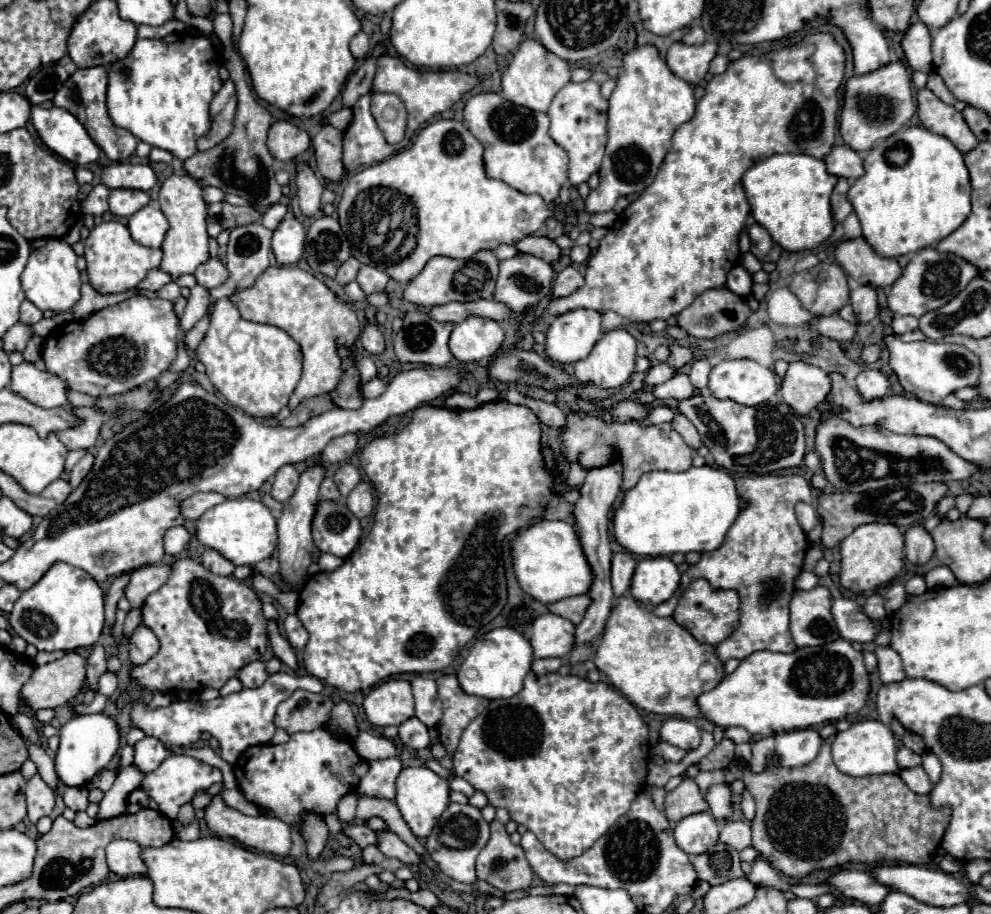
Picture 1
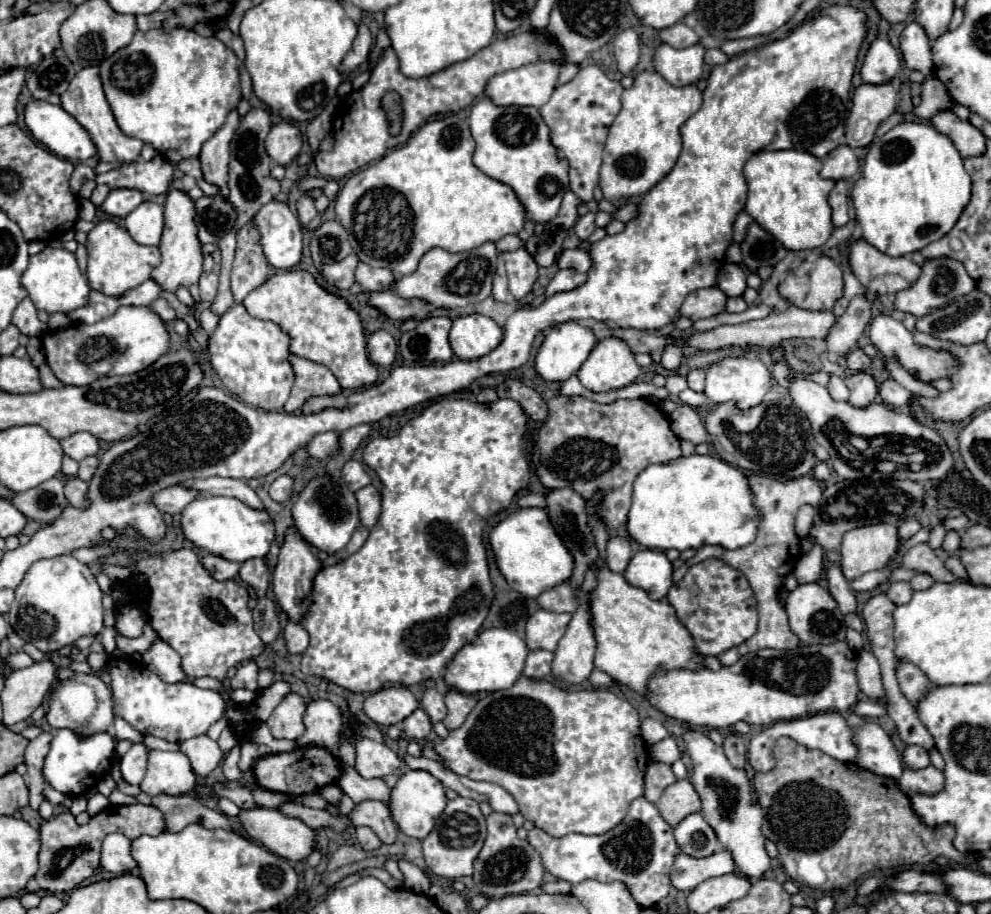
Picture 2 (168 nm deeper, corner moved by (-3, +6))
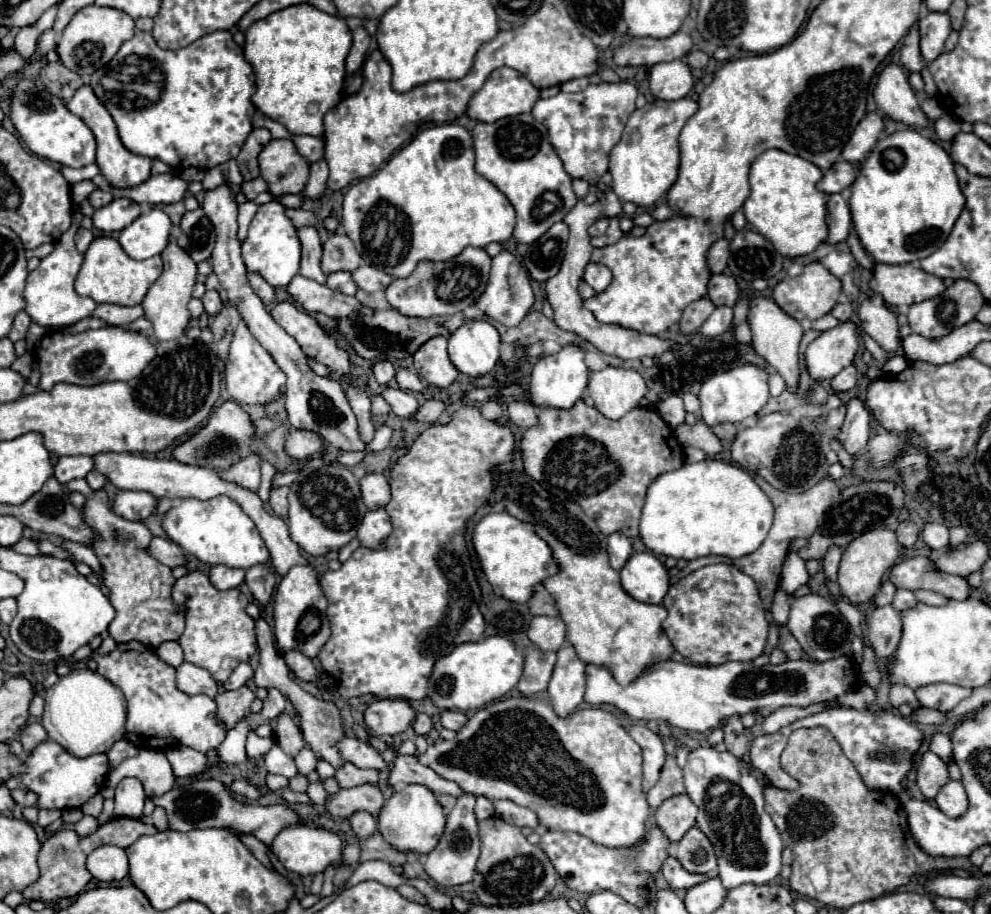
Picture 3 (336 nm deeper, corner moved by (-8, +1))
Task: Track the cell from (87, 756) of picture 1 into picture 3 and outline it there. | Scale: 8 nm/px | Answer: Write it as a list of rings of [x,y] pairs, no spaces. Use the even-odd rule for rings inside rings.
[[[46,741],[36,747],[36,751],[26,759],[26,773],[22,775],[24,787],[32,789],[38,795],[38,807],[48,807],[48,809],[72,809],[72,807],[82,807],[86,799],[94,797],[106,781],[108,773],[108,757],[106,753],[90,755],[86,759],[74,759],[68,751],[62,751],[58,743]]]

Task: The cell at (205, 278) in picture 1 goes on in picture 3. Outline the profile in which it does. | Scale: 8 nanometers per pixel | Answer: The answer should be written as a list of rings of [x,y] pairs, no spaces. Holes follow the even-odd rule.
[[[214,289],[204,293],[202,303],[204,303],[204,309],[206,309],[206,313],[208,313],[208,315],[216,315],[216,313],[220,313],[220,309],[222,309],[220,295],[218,295],[218,291],[214,291]]]

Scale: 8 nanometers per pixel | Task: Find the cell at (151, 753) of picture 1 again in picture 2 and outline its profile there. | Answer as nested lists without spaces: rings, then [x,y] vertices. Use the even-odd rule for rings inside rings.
[[[133,744],[129,752],[121,758],[121,776],[127,784],[139,784],[145,776],[147,766],[147,746],[145,744]]]

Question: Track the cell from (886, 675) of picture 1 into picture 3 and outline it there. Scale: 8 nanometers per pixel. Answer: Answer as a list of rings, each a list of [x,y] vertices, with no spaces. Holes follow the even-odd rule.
[[[932,683],[926,687],[918,687],[914,693],[922,707],[936,711],[950,711],[958,701],[970,695],[970,689],[948,683]]]

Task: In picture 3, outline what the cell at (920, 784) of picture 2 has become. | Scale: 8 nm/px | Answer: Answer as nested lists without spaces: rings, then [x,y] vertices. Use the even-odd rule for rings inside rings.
[[[952,781],[946,783],[946,787],[942,787],[942,791],[938,791],[936,795],[936,805],[948,815],[948,817],[958,817],[968,809],[968,799],[966,799],[966,791],[962,787],[960,781]]]

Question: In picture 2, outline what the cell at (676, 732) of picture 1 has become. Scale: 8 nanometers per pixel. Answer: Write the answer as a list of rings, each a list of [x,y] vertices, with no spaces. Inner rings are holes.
[[[687,732],[685,734],[685,752],[693,762],[693,772],[689,774],[689,782],[697,790],[701,798],[701,814],[705,822],[713,828],[721,846],[731,852],[735,870],[747,878],[761,878],[769,866],[771,858],[765,850],[765,836],[761,832],[763,824],[763,810],[753,796],[753,786],[743,768],[735,768],[729,764],[721,746],[715,746],[707,736],[701,732]]]

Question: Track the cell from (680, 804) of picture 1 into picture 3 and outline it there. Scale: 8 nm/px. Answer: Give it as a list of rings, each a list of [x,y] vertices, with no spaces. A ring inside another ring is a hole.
[[[682,793],[666,799],[654,813],[658,827],[668,835],[670,841],[680,841],[684,833],[696,825],[698,807],[694,807],[692,799]]]

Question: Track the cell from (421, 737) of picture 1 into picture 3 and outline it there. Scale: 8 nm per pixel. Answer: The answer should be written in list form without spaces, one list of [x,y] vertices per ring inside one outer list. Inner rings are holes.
[[[418,713],[412,727],[414,727],[416,735],[428,735],[430,729],[432,729],[432,719],[426,713]]]

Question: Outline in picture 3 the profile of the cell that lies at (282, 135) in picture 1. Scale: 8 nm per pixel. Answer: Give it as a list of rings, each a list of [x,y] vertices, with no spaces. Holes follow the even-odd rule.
[[[272,139],[258,155],[258,161],[262,177],[268,181],[268,191],[274,197],[304,189],[310,167],[290,139]]]

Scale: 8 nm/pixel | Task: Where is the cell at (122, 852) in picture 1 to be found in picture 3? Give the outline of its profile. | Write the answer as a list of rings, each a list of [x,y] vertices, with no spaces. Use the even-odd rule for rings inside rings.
[[[102,845],[96,851],[92,851],[88,855],[86,867],[94,879],[106,881],[106,883],[120,881],[120,879],[128,877],[128,873],[130,873],[126,851],[122,847],[114,847],[114,845]]]

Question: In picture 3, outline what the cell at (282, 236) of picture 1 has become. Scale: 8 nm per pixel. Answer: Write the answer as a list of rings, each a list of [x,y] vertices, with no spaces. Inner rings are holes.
[[[270,201],[258,207],[254,215],[248,237],[242,243],[242,257],[248,271],[260,273],[272,287],[288,285],[294,275],[300,271],[300,239],[294,223],[286,215],[286,207],[278,201]]]

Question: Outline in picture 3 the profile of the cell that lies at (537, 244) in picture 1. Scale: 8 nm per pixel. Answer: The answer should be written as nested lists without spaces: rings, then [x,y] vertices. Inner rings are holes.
[[[588,263],[586,265],[586,271],[584,271],[584,281],[596,291],[596,293],[600,293],[600,291],[604,291],[608,285],[610,285],[610,281],[612,281],[612,271],[606,267],[606,265],[600,265],[600,263]]]

